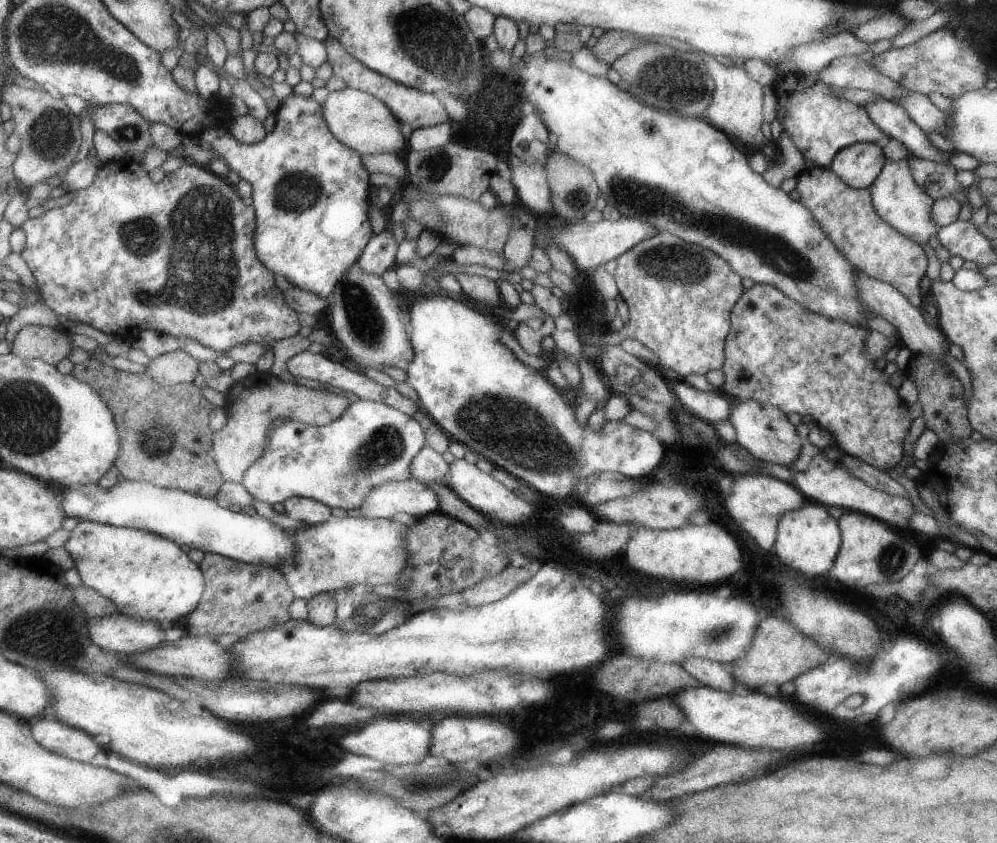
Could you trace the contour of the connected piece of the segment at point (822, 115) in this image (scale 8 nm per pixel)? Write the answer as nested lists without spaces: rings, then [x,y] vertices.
[[[817,72],[786,73],[777,77],[772,87],[777,100],[775,120],[789,136],[802,158],[811,161],[814,167],[829,169],[833,156],[845,146],[859,142],[882,144],[887,139],[869,119],[864,107],[835,98],[831,94],[835,87],[824,84]]]

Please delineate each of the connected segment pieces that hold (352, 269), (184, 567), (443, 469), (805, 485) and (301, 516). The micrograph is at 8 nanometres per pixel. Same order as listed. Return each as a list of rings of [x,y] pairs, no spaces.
[[[357,262],[347,268],[342,280],[337,280],[331,300],[331,326],[336,344],[345,349],[348,359],[364,368],[380,369],[394,366],[405,371],[413,358],[407,327],[406,311],[401,310],[400,297],[381,280],[361,272]]]
[[[79,521],[69,532],[63,545],[69,553],[83,585],[100,592],[116,608],[117,613],[154,623],[174,625],[178,618],[186,617],[198,605],[204,589],[204,578],[197,564],[177,544],[145,530],[117,527],[95,522]]]
[[[424,447],[415,454],[408,466],[410,479],[443,483],[449,473],[449,466],[435,450]]]
[[[803,439],[801,446],[799,446],[799,456],[793,460],[793,464],[789,464],[788,470],[792,476],[792,485],[801,492],[805,500],[821,504],[826,508],[837,507],[842,509],[843,512],[861,512],[911,534],[907,526],[909,516],[914,514],[913,504],[910,500],[901,498],[901,496],[889,496],[885,492],[871,488],[859,478],[847,474],[845,470],[841,470],[837,466],[838,460],[827,459],[822,453],[819,448],[810,444],[807,439]]]
[[[287,498],[281,504],[287,517],[295,521],[305,522],[307,525],[323,524],[331,518],[330,509],[327,506],[309,498]]]

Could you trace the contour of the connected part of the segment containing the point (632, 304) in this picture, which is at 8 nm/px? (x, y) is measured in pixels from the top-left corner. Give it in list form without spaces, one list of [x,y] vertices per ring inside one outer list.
[[[656,232],[616,259],[617,267],[612,276],[618,295],[628,307],[628,321],[621,330],[603,335],[599,340],[601,346],[617,346],[625,339],[636,340],[657,356],[660,370],[679,380],[691,374],[704,375],[711,370],[721,369],[724,341],[730,330],[729,312],[744,292],[742,279],[729,268],[729,264],[713,252],[684,242],[667,232]]]

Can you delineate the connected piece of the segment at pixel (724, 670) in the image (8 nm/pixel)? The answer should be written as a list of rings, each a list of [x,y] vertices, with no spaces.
[[[691,656],[682,660],[681,666],[698,684],[724,692],[733,692],[736,682],[725,664]]]

